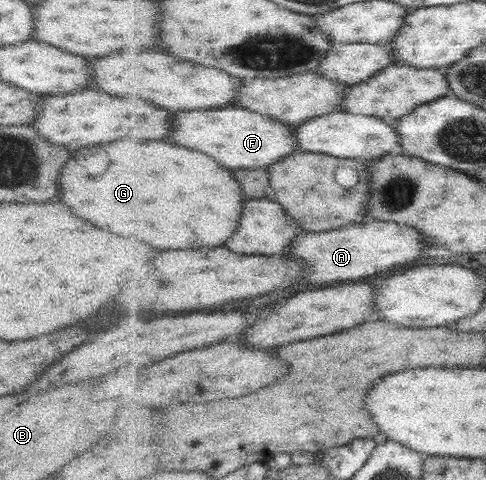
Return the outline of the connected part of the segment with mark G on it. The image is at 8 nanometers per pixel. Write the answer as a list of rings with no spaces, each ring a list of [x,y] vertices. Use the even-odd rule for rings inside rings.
[[[122,139],[122,141],[112,141],[106,145],[96,145],[90,151],[78,151],[74,159],[70,159],[64,169],[60,171],[60,201],[66,203],[70,209],[76,211],[84,221],[104,227],[110,233],[122,235],[122,237],[142,237],[146,243],[150,243],[156,249],[202,249],[202,247],[220,247],[236,233],[240,219],[243,219],[244,195],[243,189],[232,170],[222,165],[215,157],[207,153],[200,153],[188,147],[172,145],[166,141],[142,141],[142,139]]]

